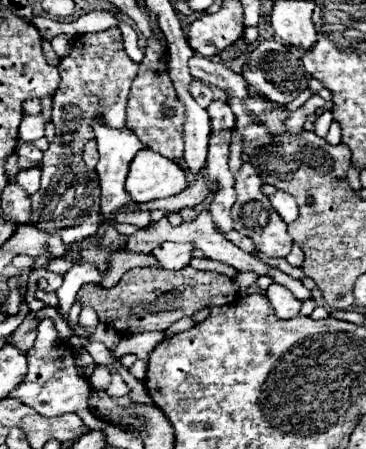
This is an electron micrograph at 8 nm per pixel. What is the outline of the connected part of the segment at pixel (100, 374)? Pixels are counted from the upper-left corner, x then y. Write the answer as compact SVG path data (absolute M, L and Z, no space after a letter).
M98 365L90 377L90 385L92 387L100 387L100 389L106 389L106 385L110 383L110 371L102 365Z

